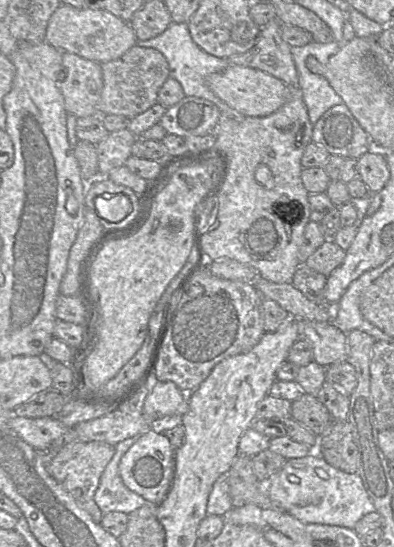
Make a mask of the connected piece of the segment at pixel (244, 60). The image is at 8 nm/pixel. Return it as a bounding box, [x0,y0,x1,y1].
[226,18,298,88]

